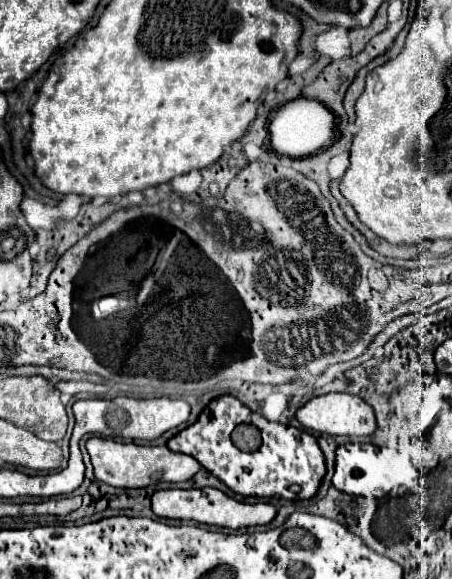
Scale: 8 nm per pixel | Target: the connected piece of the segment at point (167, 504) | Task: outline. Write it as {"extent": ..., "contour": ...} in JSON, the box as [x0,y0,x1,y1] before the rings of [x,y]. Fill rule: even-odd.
{"extent":[152,489,276,529],"contour":[[[164,489],[156,491],[152,495],[152,511],[158,517],[166,519],[182,519],[182,521],[196,521],[196,523],[206,523],[206,525],[218,525],[218,527],[228,527],[228,529],[240,529],[240,527],[254,527],[254,525],[266,525],[274,519],[276,509],[270,503],[240,503],[220,489],[208,489],[208,495],[200,489]]]}

